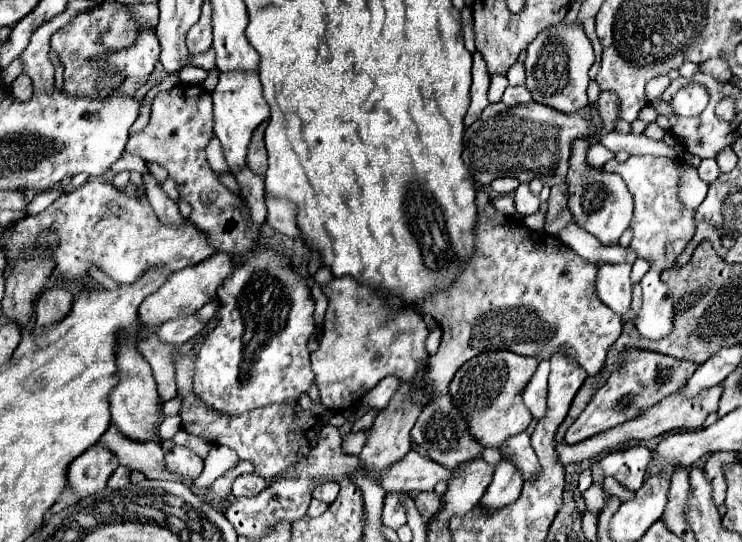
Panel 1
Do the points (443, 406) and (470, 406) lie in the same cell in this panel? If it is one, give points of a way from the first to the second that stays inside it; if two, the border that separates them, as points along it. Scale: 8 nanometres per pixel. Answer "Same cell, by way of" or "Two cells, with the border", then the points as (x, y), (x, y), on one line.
Two cells, with the border (448, 393), (451, 394), (456, 407), (459, 407), (462, 415), (467, 419), (472, 435), (486, 447)

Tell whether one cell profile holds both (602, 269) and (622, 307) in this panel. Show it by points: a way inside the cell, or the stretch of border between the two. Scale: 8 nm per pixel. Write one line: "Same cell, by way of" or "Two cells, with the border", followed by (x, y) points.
Same cell, by way of (614, 288)

